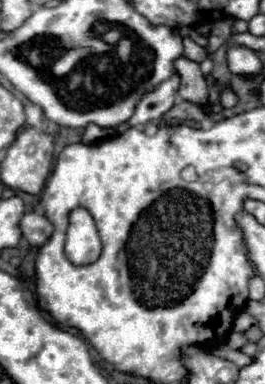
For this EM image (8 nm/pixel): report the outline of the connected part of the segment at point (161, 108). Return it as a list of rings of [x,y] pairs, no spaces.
[[[173,74],[159,88],[155,88],[153,92],[147,92],[141,98],[141,102],[135,108],[135,114],[123,126],[125,128],[141,128],[145,122],[161,118],[173,106],[173,102],[175,102],[173,94],[177,92],[177,88],[179,88],[179,76]]]

